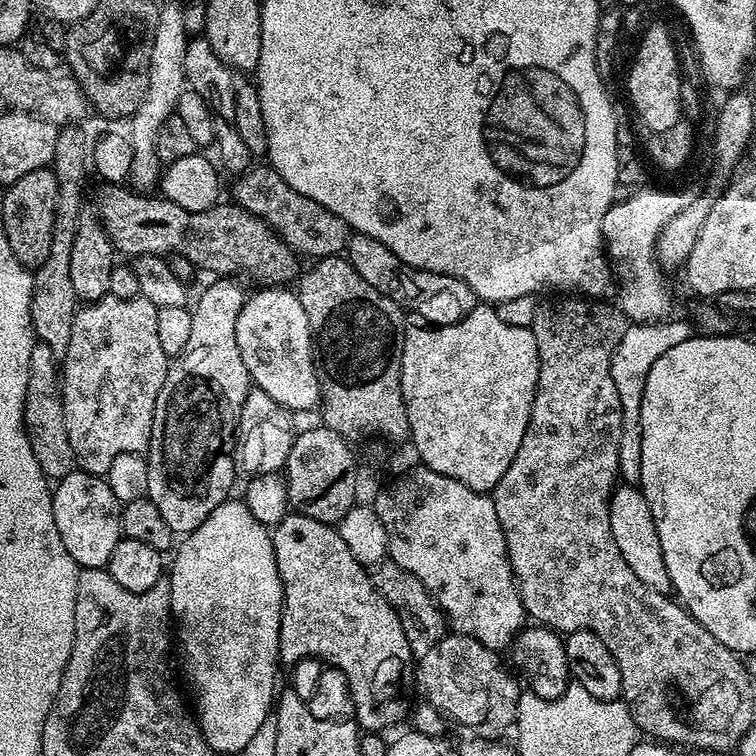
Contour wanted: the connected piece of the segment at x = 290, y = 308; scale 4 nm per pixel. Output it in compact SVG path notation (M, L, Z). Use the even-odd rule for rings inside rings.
M264 286L247 297L242 306L242 310L238 314L238 322L234 326L234 334L238 338L238 354L242 354L242 362L246 362L246 370L248 371L248 379L253 385L262 390L266 390L266 394L270 394L270 398L274 398L274 402L278 402L283 408L291 410L293 413L299 414L307 408L312 408L321 403L320 399L320 383L316 377L316 363L312 357L312 335L310 334L310 322L306 318L306 310L302 310L302 302L299 295L295 291L287 292L289 289L284 286Z

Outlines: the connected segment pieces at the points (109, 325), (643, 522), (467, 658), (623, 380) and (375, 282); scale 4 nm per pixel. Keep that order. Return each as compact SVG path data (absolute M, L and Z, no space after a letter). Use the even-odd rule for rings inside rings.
M114 295L103 296L101 300L93 300L85 303L77 311L74 318L74 330L70 330L70 346L66 346L66 354L62 357L62 383L60 385L60 397L64 407L66 418L66 438L70 438L70 450L74 450L76 468L81 472L89 472L95 476L107 477L110 466L118 454L135 452L137 454L147 453L150 434L154 426L154 406L158 402L158 394L162 390L162 382L166 382L170 358L166 350L162 350L158 339L158 308L154 302L150 302L145 296L131 296L130 298L118 298Z
M621 483L612 491L612 497L608 499L608 509L610 534L614 534L614 542L618 542L622 558L626 558L626 566L630 566L630 570L634 570L634 575L642 578L642 582L646 582L650 590L671 593L672 582L666 570L666 558L662 558L662 542L658 542L658 526L654 526L654 518L650 514L650 502L646 502L643 492L635 483Z
M447 633L434 647L419 657L414 682L430 704L450 722L456 721L483 738L495 739L516 721L522 691L519 679L502 666L495 649L483 646L477 639L460 633Z
M668 318L654 324L629 323L626 334L622 334L622 342L618 342L612 355L610 378L614 378L614 386L618 390L618 402L622 402L622 418L624 419L622 426L624 436L620 440L620 470L624 474L628 474L631 468L633 471L634 466L639 465L642 458L640 411L642 410L642 394L646 390L646 378L650 370L654 362L658 362L658 358L662 358L662 354L670 350L670 346L678 346L678 342L686 342L694 334L694 324L691 319L672 319Z
M361 232L349 235L346 259L354 266L354 270L358 270L358 274L362 274L362 278L366 278L366 282L370 282L370 286L386 294L409 313L417 312L420 315L417 317L429 324L453 324L466 318L466 314L470 314L470 310L477 306L474 290L470 290L464 280L410 266L386 250L378 238L370 238Z

